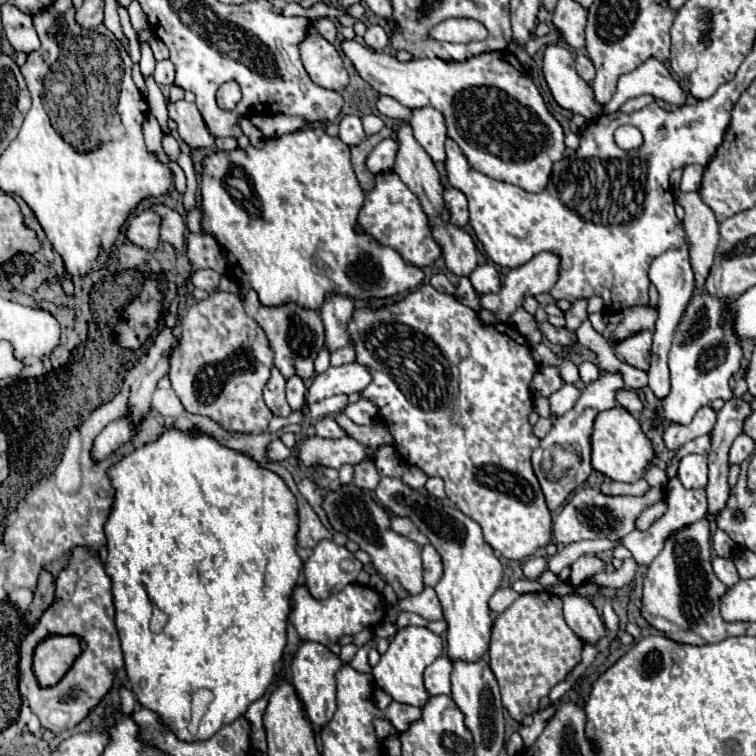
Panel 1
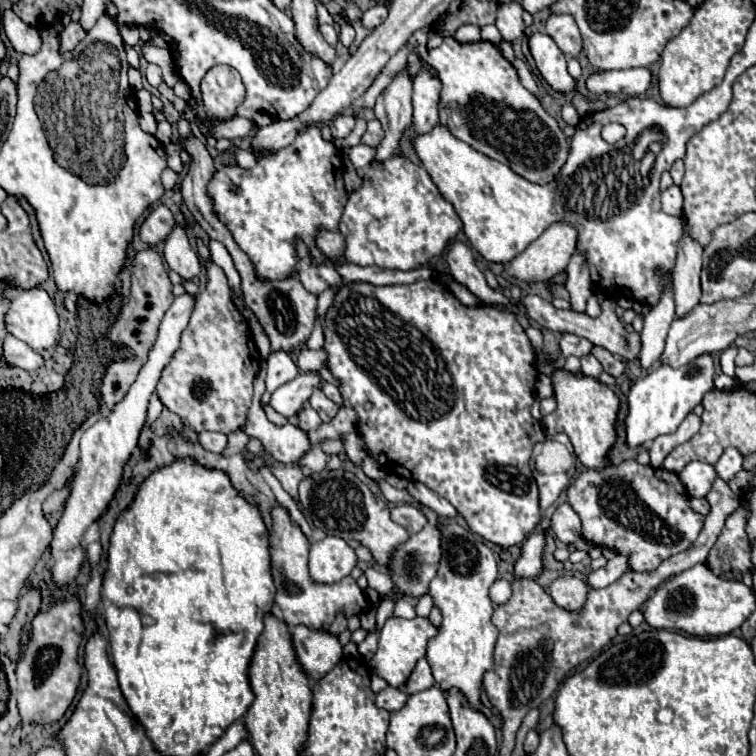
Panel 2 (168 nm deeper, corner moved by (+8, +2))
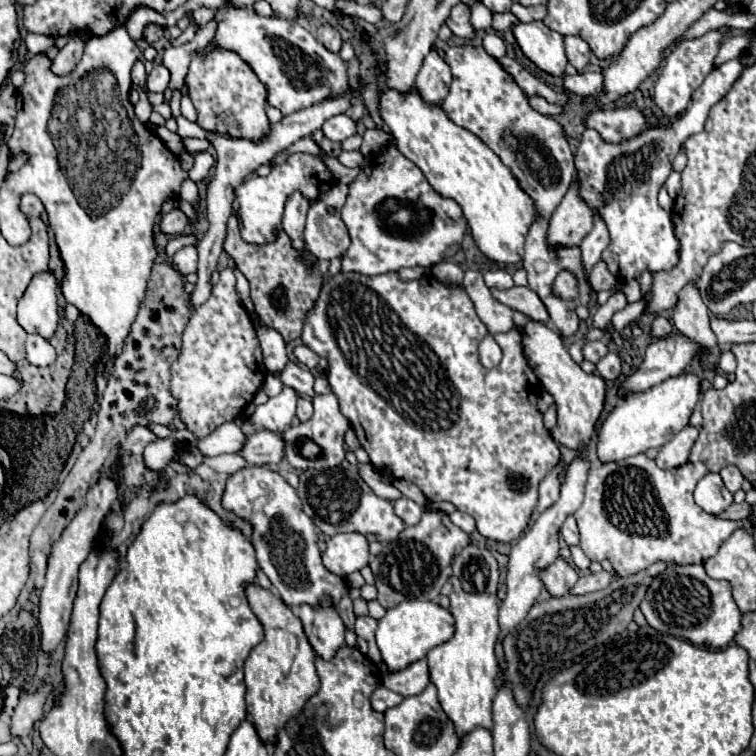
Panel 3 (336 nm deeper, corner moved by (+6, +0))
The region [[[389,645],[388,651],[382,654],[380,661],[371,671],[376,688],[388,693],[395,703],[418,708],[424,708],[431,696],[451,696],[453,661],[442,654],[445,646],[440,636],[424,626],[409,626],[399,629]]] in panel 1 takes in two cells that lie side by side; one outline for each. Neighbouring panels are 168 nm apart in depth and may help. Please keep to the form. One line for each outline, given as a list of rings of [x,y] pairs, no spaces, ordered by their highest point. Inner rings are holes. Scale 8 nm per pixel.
[[[409,626],[399,629],[389,645],[388,651],[382,654],[380,661],[371,671],[376,688],[388,693],[395,703],[424,708],[431,695],[424,686],[423,670],[444,652],[443,639],[427,627]]]
[[[440,655],[423,670],[423,682],[431,696],[451,696],[451,671],[453,661],[447,655]]]

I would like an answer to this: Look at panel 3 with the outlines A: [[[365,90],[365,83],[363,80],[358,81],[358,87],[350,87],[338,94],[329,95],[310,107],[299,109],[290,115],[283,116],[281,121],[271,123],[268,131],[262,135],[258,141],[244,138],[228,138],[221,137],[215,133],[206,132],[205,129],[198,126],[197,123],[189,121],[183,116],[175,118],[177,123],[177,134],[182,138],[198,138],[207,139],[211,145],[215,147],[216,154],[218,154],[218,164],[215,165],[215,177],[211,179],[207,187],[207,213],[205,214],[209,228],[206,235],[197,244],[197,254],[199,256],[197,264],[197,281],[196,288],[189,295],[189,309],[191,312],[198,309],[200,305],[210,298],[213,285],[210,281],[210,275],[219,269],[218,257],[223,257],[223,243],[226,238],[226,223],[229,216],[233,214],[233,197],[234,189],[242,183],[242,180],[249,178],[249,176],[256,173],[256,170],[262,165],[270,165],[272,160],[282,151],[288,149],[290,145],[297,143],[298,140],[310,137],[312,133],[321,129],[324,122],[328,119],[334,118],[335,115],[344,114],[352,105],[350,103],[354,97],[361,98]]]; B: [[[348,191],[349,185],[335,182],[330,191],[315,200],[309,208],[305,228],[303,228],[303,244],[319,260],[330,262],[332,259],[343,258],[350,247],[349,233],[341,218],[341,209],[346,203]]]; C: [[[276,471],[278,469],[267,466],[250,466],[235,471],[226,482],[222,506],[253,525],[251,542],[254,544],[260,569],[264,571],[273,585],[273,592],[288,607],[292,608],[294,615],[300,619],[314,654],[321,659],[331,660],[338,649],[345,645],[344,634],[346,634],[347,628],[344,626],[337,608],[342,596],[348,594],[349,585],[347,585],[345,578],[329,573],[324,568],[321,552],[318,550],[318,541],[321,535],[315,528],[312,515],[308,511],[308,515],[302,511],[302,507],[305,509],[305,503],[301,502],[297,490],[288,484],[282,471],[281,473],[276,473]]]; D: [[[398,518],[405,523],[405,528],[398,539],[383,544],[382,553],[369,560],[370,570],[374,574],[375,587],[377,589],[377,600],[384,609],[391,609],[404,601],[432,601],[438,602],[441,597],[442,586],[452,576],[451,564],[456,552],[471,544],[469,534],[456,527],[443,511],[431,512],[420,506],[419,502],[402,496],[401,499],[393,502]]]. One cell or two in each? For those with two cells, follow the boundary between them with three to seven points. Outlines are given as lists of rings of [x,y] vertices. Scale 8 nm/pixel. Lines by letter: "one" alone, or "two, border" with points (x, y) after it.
A: one
B: one
C: two, border (336, 608), (326, 599), (323, 607), (303, 603), (293, 610)
D: two, border (425, 509), (417, 523), (405, 526)

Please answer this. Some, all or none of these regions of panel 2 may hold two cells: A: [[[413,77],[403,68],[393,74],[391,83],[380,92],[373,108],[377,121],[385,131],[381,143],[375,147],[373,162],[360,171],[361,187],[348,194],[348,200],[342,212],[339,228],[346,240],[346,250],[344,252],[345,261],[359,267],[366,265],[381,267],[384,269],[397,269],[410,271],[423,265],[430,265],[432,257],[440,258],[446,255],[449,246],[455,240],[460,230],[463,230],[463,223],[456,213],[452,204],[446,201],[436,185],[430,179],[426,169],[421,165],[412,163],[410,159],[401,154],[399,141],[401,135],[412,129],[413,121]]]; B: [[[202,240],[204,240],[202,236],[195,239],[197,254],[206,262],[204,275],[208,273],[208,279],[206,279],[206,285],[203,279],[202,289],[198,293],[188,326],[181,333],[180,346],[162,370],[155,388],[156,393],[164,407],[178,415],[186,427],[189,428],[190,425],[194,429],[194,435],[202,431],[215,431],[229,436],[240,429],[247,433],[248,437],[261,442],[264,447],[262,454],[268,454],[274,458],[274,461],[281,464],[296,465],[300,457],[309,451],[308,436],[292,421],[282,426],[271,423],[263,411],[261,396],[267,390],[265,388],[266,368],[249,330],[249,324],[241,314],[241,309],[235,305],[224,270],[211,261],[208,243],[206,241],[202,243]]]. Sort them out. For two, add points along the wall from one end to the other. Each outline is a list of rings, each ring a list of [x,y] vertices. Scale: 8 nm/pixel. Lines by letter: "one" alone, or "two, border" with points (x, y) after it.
A: two, border (400, 154), (397, 153), (383, 160), (373, 162)
B: two, border (262, 363), (253, 380), (252, 400), (247, 409), (242, 429)

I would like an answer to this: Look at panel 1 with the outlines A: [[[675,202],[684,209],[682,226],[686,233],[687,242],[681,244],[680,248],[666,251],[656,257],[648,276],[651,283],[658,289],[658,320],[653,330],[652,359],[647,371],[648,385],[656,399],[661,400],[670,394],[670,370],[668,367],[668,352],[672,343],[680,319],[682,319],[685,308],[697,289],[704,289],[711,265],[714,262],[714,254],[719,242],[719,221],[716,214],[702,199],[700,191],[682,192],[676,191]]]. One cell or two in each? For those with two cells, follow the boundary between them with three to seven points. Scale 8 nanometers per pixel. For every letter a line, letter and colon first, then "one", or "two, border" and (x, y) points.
A: two, border (687, 242), (690, 247), (689, 263), (693, 270), (696, 289)

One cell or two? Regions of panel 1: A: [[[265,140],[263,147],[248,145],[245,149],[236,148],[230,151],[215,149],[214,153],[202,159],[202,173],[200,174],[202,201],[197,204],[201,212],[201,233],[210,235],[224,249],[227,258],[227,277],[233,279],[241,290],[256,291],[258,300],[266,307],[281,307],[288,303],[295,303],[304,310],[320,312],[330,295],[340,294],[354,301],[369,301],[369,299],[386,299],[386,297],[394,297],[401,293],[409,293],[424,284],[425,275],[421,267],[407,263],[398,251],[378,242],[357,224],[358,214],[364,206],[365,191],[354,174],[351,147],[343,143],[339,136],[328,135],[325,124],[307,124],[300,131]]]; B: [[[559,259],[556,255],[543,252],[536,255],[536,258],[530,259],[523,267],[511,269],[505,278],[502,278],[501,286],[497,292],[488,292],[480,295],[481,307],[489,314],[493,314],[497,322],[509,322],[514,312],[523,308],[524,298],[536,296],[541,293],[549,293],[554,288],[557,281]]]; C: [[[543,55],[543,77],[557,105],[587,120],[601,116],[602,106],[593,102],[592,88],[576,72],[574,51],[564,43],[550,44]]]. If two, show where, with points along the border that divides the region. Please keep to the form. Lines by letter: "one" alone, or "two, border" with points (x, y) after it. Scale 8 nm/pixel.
A: one
B: one
C: one

